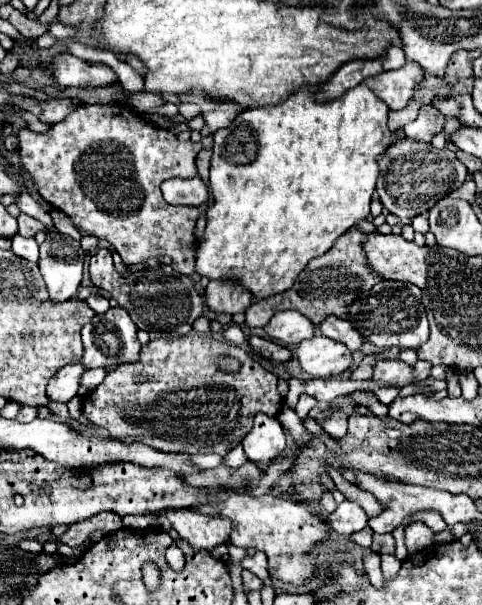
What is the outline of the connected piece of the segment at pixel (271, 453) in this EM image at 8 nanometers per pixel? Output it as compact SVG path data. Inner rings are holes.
M256 414L254 426L242 440L242 446L250 462L270 464L276 458L284 456L286 448L284 430L276 418L268 418L266 414Z

